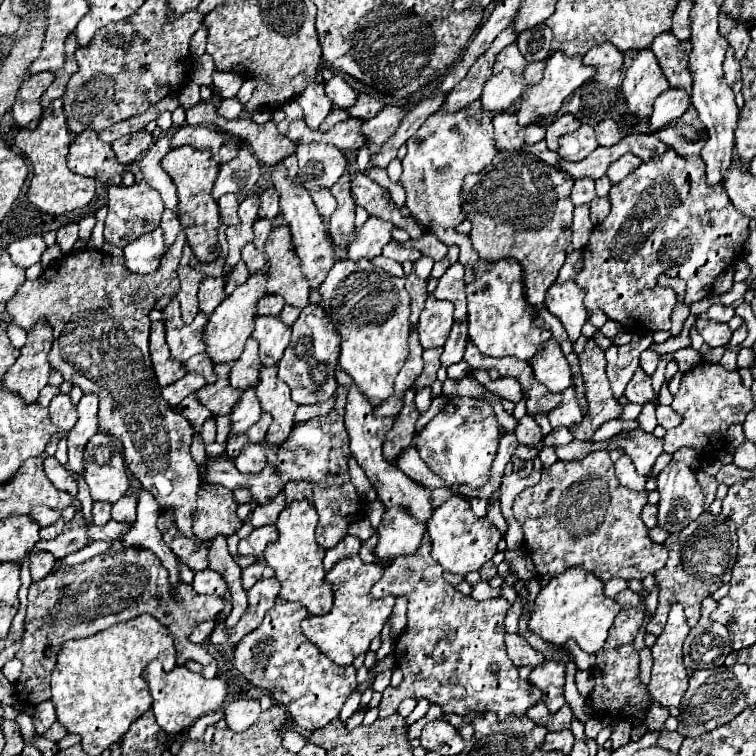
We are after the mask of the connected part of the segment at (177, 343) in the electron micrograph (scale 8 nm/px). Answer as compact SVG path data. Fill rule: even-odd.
M174 298L166 308L164 314L164 328L166 328L166 344L170 348L172 360L184 364L194 354L200 354L200 334L202 334L202 314L198 312L192 324L184 324L180 318L178 300Z

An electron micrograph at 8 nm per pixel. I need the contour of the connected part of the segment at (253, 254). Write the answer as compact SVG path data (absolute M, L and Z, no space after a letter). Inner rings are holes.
M252 242L242 248L242 260L246 262L250 272L258 272L258 270L266 270L268 268L268 258L264 258L262 252L256 252Z

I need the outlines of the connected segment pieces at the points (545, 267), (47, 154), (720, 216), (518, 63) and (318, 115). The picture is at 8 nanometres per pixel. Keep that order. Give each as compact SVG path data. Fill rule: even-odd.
M524 150L498 154L480 174L466 178L462 186L464 216L472 222L472 248L482 262L514 258L524 268L526 302L538 306L546 290L554 284L564 264L572 236L570 190L574 180L562 170L540 162Z
M54 100L42 114L38 126L34 130L20 130L14 138L14 144L20 148L22 154L26 154L26 160L32 164L32 180L28 188L28 200L46 214L58 216L66 214L78 208L84 208L96 194L94 178L84 178L80 174L74 174L66 166L66 154L70 146L70 130L66 126L66 118L62 112L62 100Z
M672 148L664 154L642 162L636 172L624 178L610 188L612 210L608 218L596 226L590 234L590 242L584 248L584 268L576 276L576 284L586 292L584 306L588 310L600 308L610 320L620 322L622 326L632 326L636 330L646 328L670 330L670 314L676 306L676 292L656 284L660 274L670 274L686 280L684 304L698 302L712 292L712 282L720 272L726 272L734 266L736 258L742 258L742 242L748 236L750 218L736 214L732 202L724 194L722 186L710 186L704 182L704 162L700 156L682 158Z
M512 44L512 46L506 46L506 48L496 56L494 72L498 74L498 72L502 72L504 68L508 68L508 70L512 70L514 74L522 74L522 72L526 70L526 66L528 66L526 58L520 54L518 46Z
M314 78L308 82L304 92L298 96L298 104L304 110L304 120L308 128L312 130L318 130L318 126L332 110L332 100L326 96L324 82L320 78Z

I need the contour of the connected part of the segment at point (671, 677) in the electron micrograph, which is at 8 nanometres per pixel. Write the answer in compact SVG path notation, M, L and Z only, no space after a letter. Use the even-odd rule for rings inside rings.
M676 602L668 614L668 622L666 622L662 634L656 638L656 644L652 646L654 666L652 666L652 678L650 678L648 690L650 690L652 700L664 708L680 706L680 700L688 688L688 672L682 664L682 644L684 644L684 638L688 636L688 632L690 632L690 628L684 618L684 608L682 608L682 604Z

